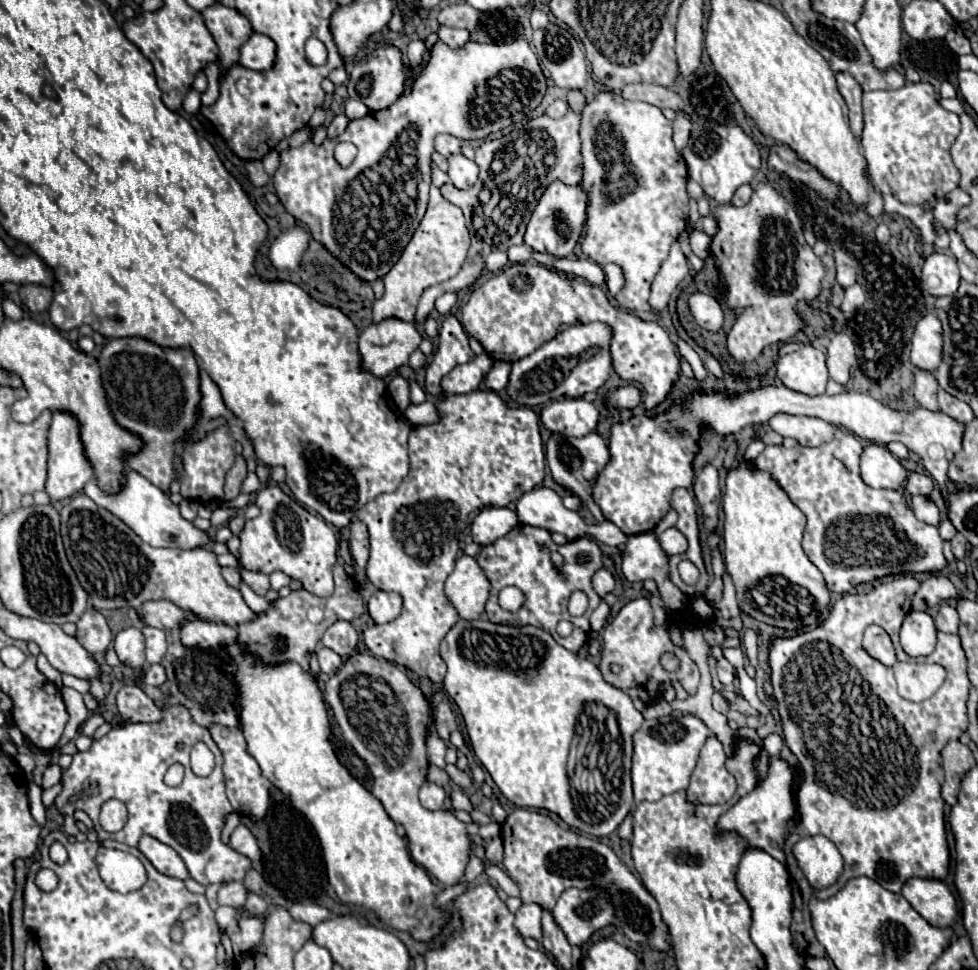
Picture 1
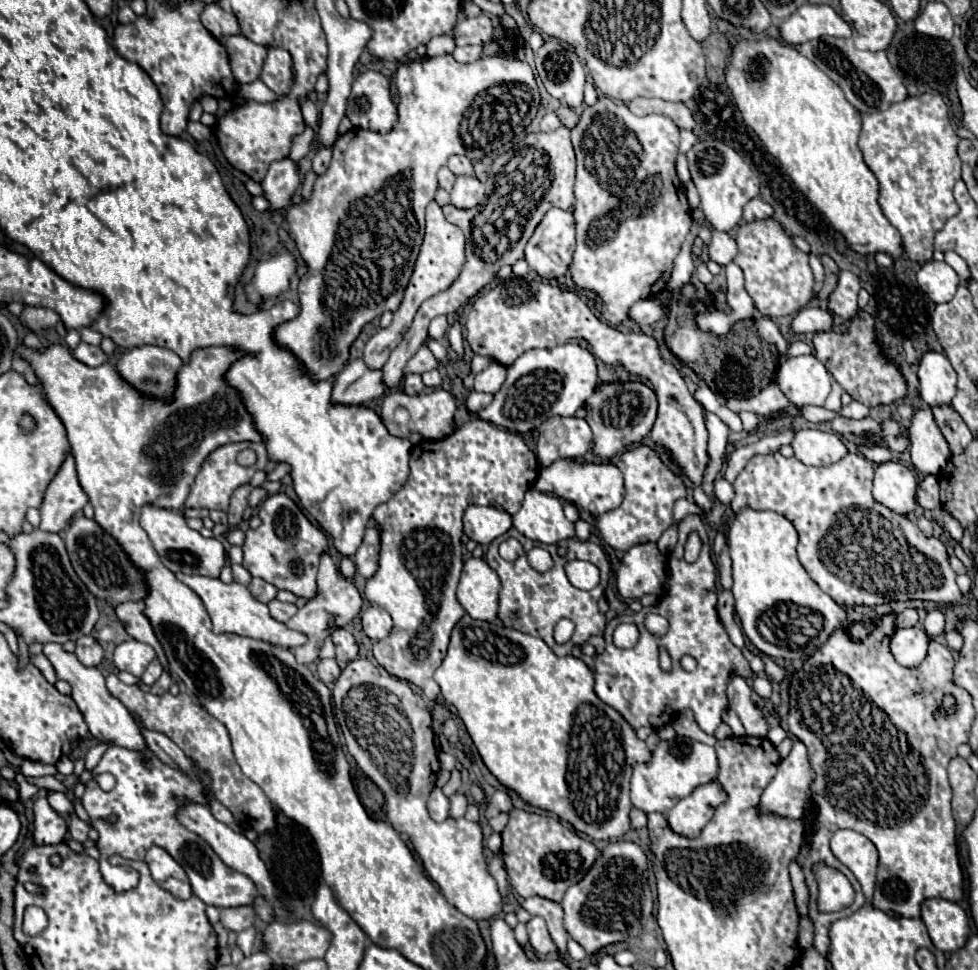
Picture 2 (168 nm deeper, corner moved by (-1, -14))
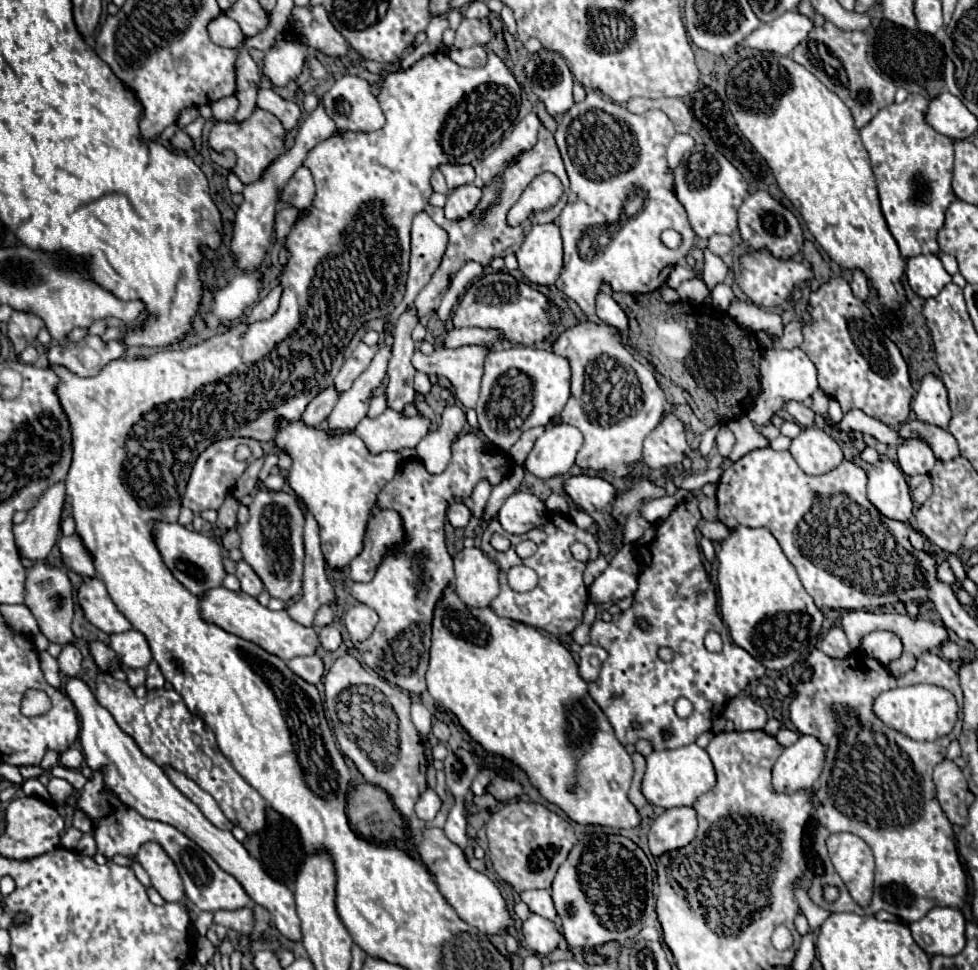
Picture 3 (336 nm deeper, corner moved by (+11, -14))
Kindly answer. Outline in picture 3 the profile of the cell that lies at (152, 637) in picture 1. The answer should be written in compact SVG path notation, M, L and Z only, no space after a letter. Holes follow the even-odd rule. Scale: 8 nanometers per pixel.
M137 668L137 670L127 670L127 684L131 688L137 688L137 686L143 686L145 684L145 678L147 678L147 672Z

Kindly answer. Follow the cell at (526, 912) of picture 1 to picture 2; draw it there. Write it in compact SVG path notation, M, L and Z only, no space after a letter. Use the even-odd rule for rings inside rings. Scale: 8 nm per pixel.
M533 916L531 922L527 924L527 932L529 932L529 942L535 948L537 954L551 954L557 952L555 942L549 936L549 930L545 926L545 920L541 916Z

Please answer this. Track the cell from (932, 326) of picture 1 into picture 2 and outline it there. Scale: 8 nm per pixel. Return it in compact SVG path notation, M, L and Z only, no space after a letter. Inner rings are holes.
M929 352L921 358L919 382L919 394L925 406L951 406L951 400L957 392L957 374L945 354Z

